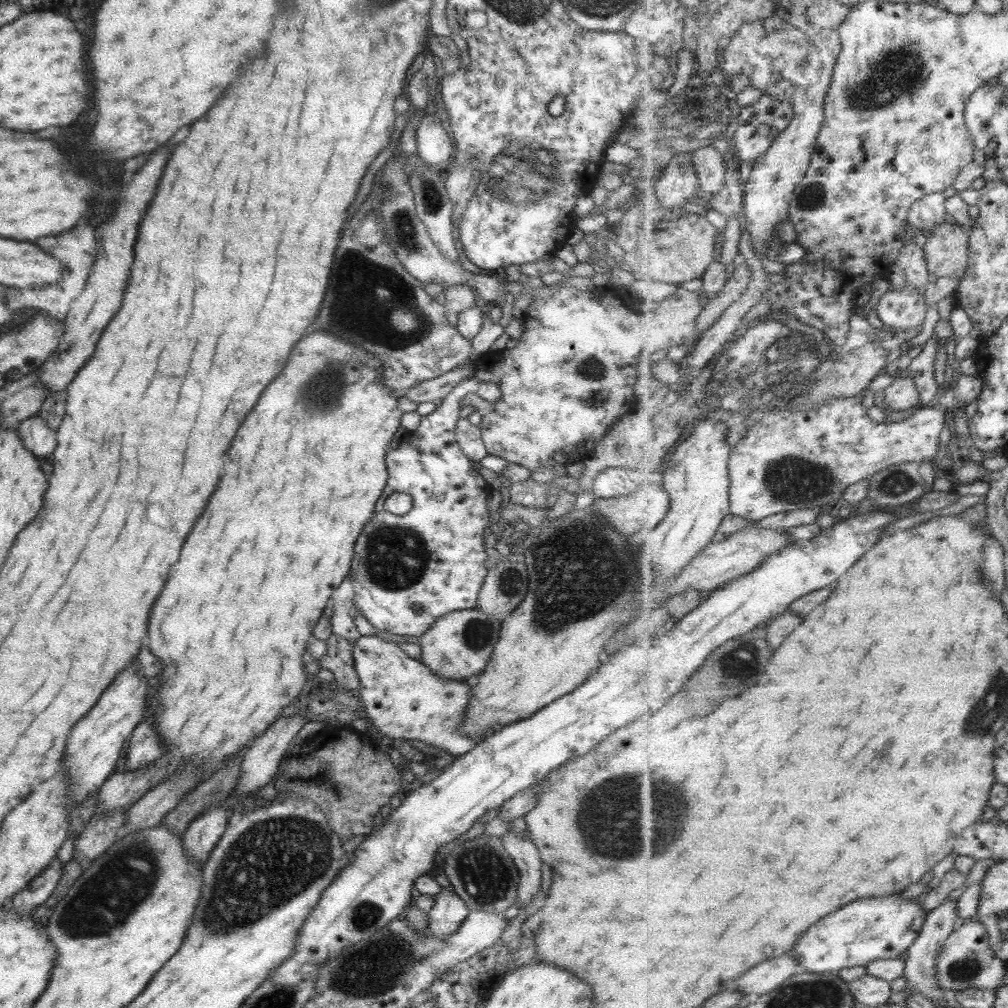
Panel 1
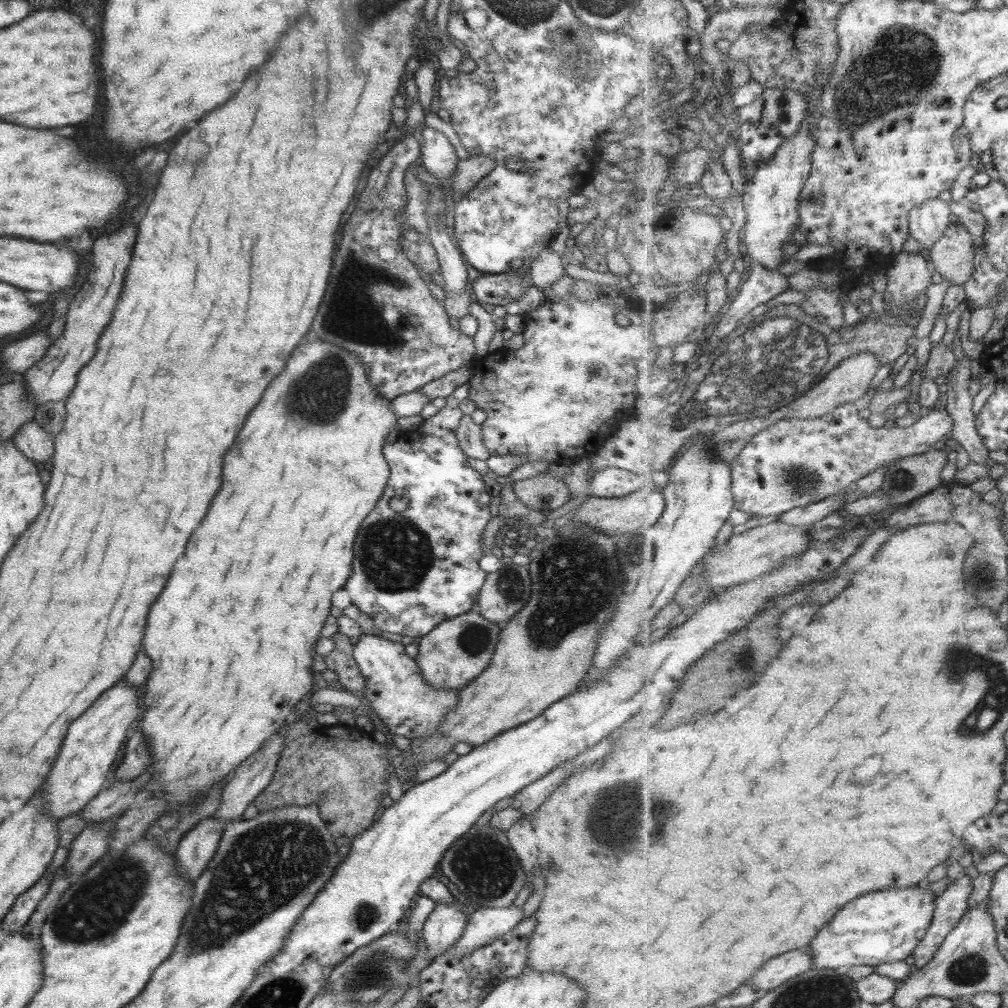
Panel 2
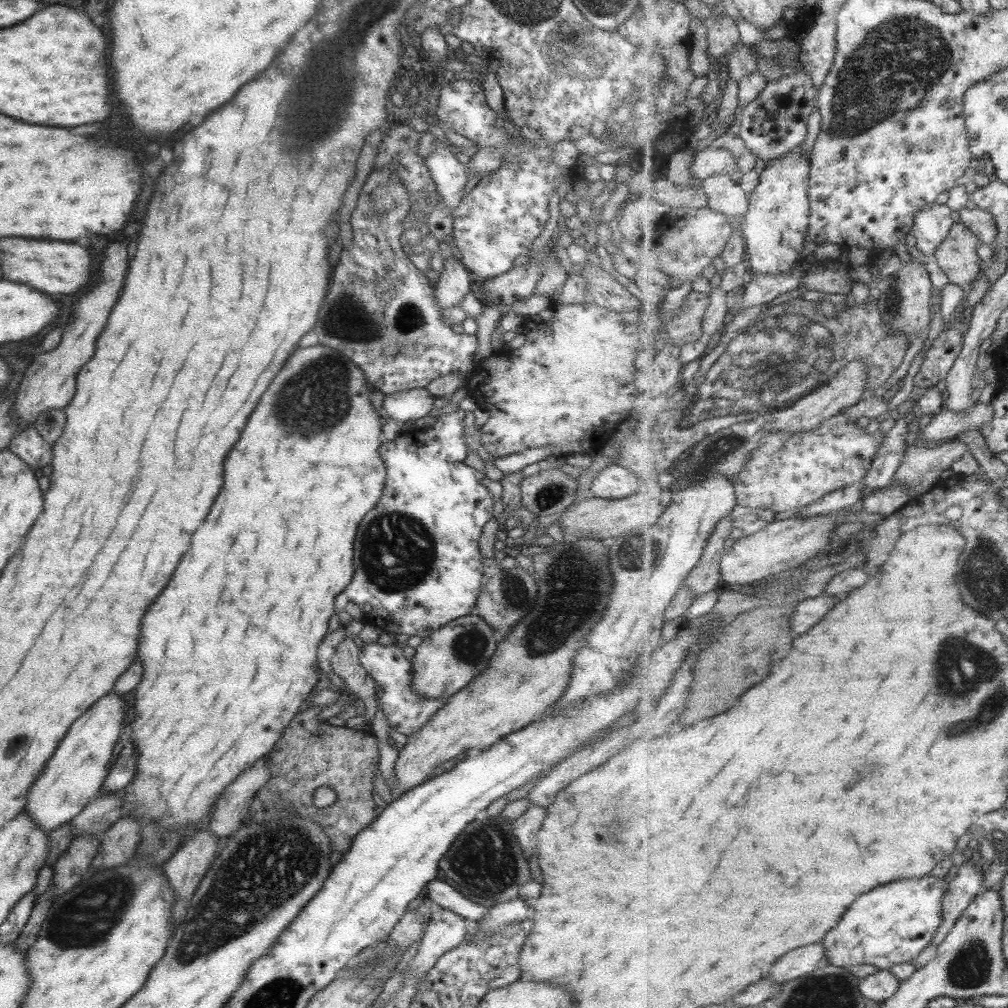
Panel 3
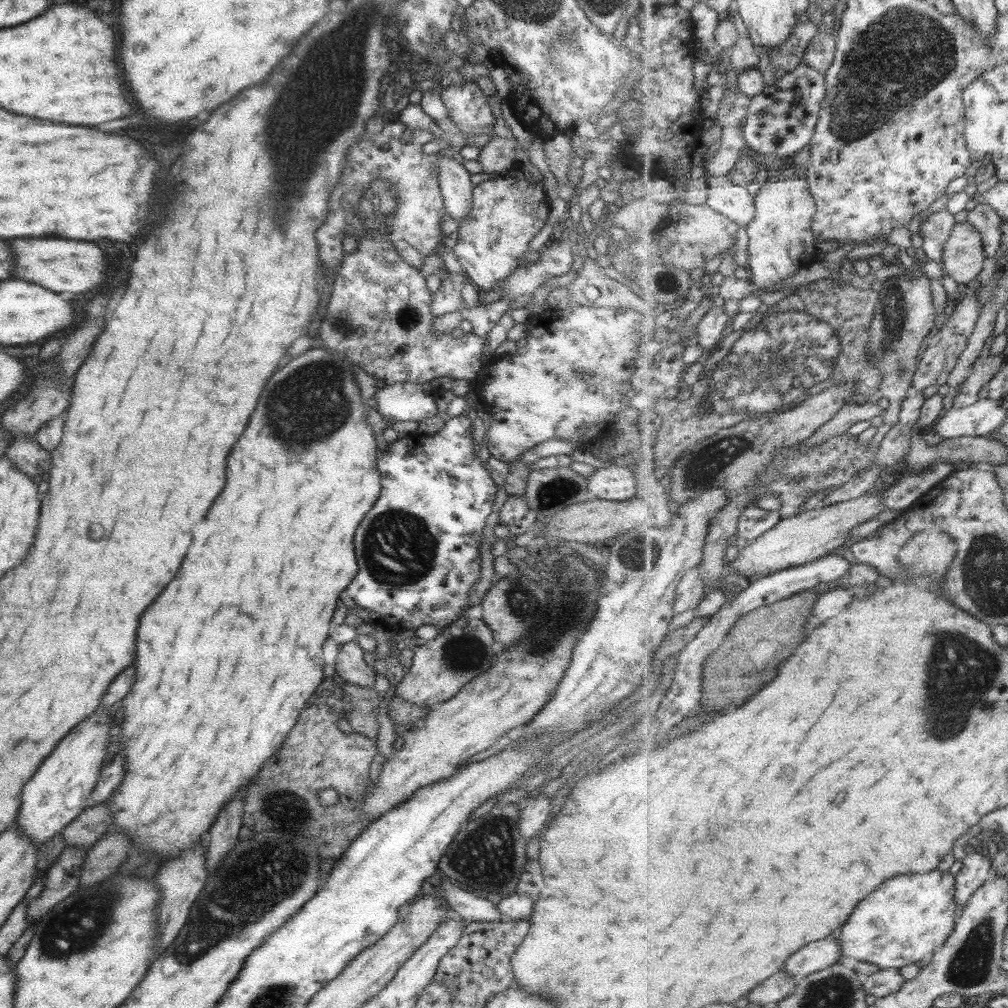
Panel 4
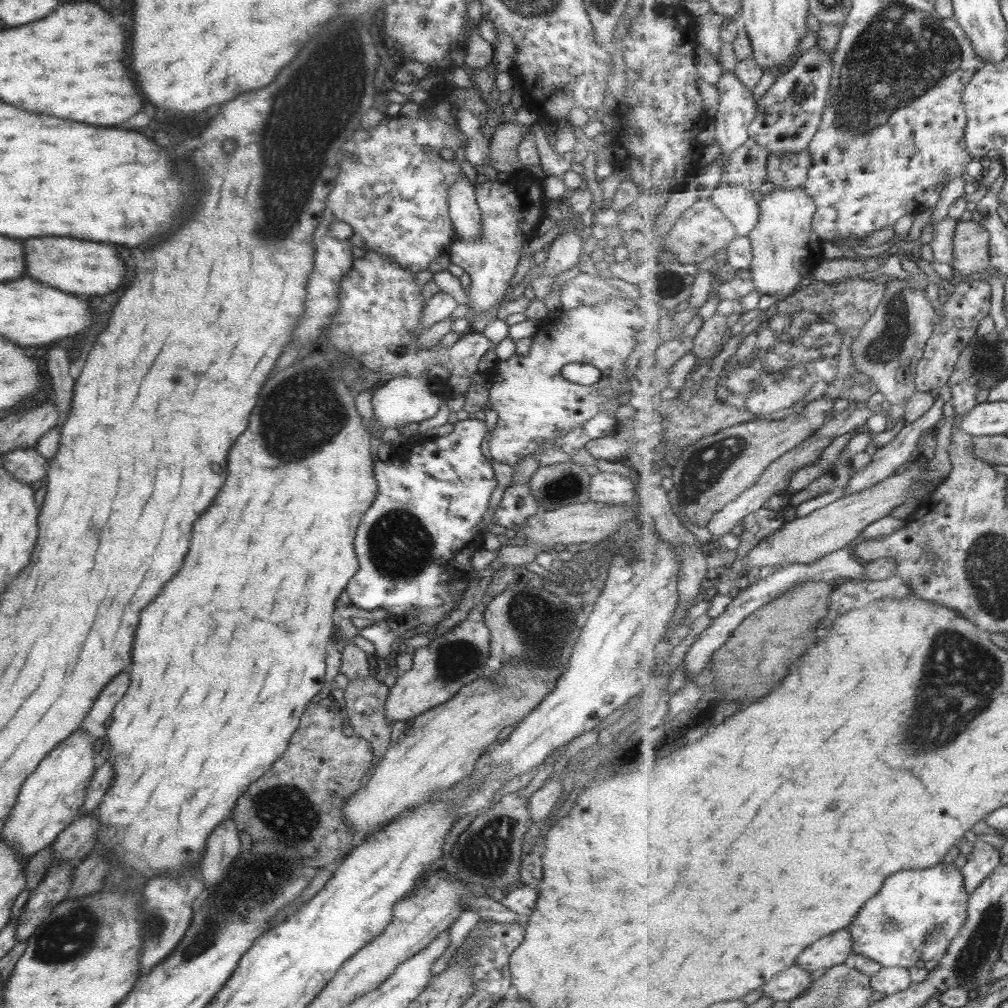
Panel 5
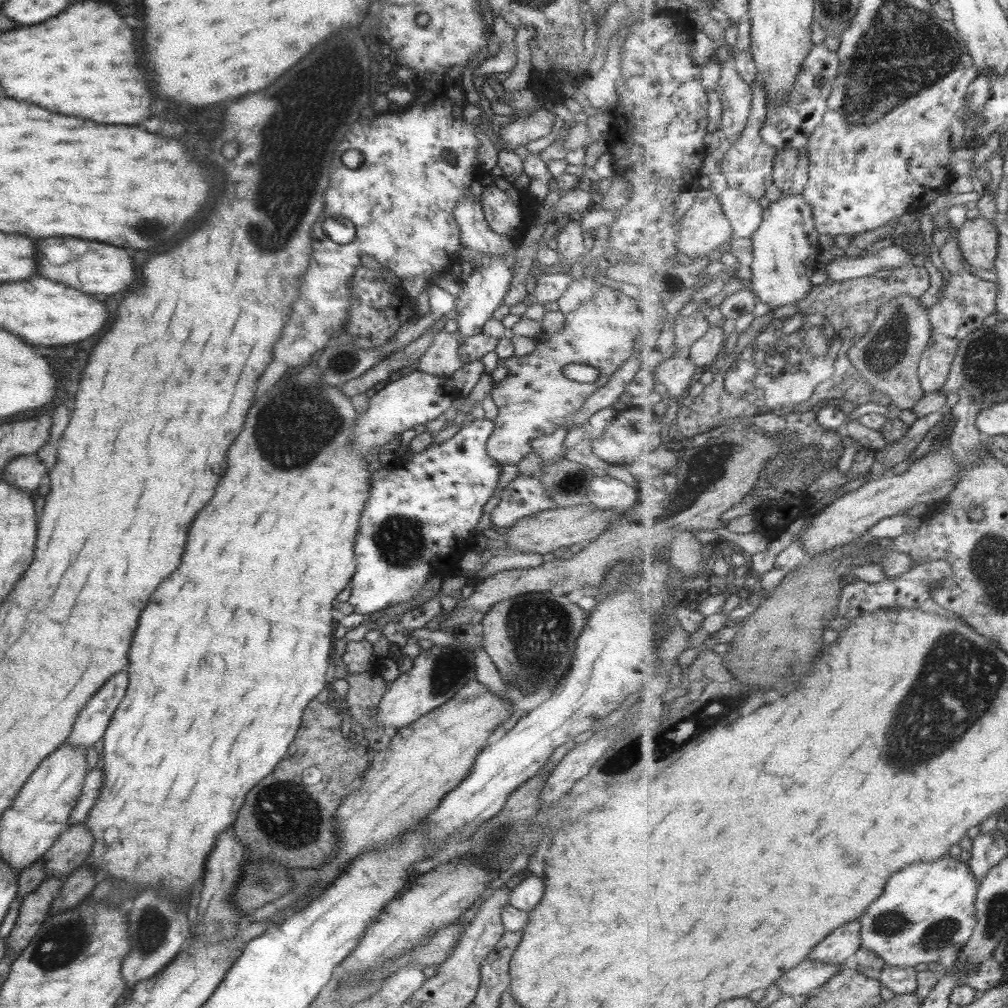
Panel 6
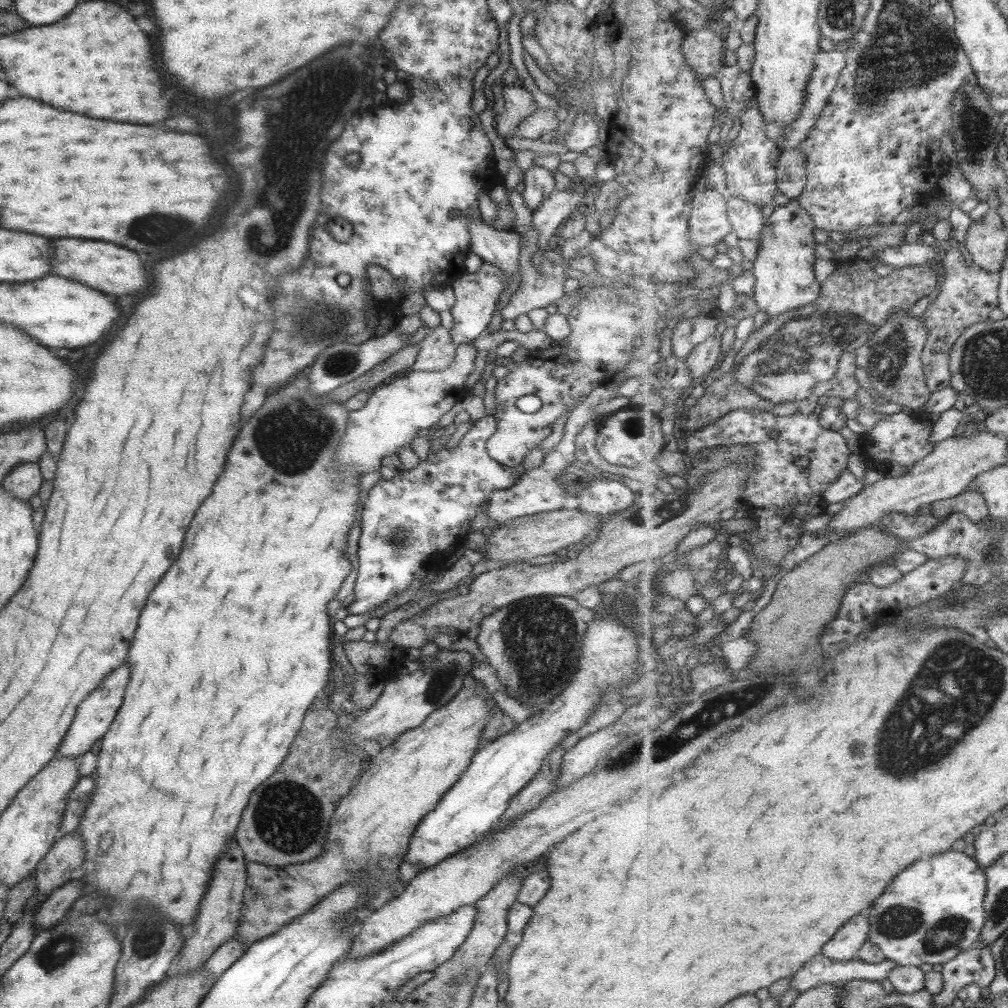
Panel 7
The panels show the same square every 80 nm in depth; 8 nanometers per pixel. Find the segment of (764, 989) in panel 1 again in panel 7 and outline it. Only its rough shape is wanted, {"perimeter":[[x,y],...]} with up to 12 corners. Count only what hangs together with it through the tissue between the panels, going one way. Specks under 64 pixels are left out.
{"perimeter":[[866,910],[853,916],[821,953],[833,960],[857,958],[871,938]]}

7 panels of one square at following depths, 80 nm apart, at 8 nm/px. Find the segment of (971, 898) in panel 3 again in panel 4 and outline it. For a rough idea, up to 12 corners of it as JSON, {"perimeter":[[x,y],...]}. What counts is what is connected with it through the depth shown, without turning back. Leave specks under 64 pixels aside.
{"perimeter":[[987,851],[972,853],[956,874],[955,901],[965,907],[996,878]]}

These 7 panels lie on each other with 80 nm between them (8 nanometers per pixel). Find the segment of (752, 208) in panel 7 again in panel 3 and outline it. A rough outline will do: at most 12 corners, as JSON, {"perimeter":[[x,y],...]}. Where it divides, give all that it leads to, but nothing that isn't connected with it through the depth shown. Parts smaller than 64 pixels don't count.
{"perimeter":[[732,175],[706,178],[713,210],[737,220],[749,212],[749,196]]}

